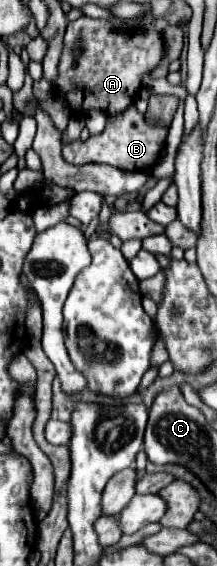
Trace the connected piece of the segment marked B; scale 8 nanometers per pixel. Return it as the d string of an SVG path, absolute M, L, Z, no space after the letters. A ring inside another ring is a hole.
M131 105L123 115L115 117L113 123L106 123L103 133L97 139L87 139L85 143L75 141L71 145L65 145L63 159L71 165L107 163L125 171L147 171L157 163L161 149L165 145L165 137L167 137L167 129L149 125L145 117L135 109L135 105Z

